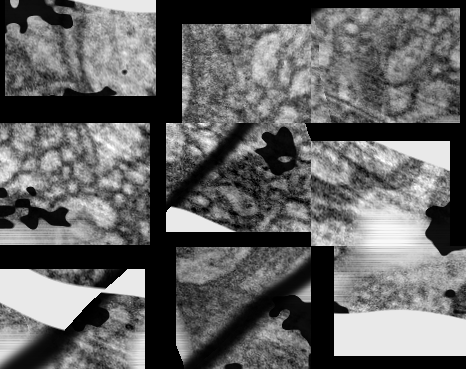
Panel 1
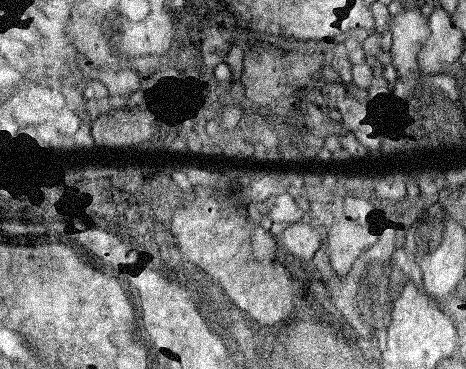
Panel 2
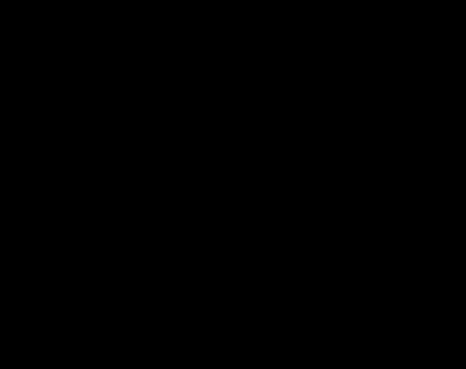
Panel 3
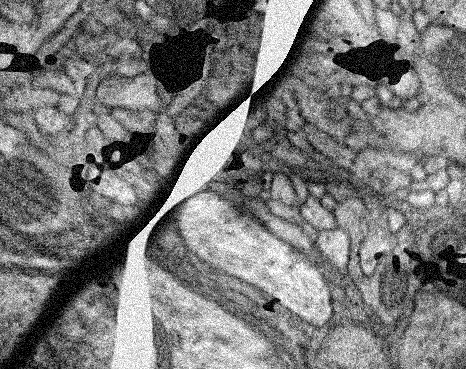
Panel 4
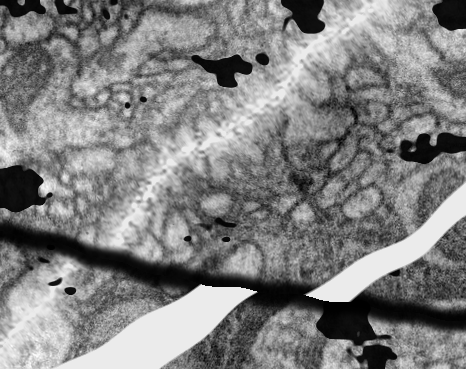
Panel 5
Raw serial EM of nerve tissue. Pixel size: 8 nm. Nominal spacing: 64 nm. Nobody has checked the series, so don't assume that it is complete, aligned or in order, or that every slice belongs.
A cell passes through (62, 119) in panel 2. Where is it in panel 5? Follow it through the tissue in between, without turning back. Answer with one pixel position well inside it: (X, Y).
(374, 113)

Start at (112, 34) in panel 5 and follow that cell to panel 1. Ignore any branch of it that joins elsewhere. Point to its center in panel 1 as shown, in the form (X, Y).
(51, 162)

